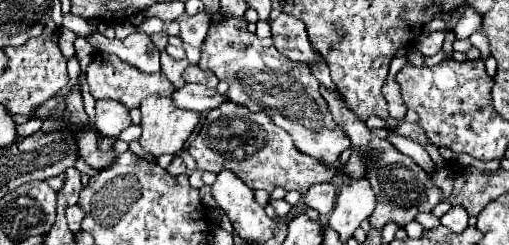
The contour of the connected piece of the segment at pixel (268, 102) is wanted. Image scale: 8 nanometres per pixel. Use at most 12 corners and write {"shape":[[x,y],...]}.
{"shape":[[244,17],[208,29],[200,67],[336,165],[350,139],[306,63]]}

